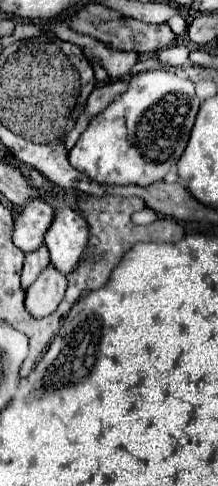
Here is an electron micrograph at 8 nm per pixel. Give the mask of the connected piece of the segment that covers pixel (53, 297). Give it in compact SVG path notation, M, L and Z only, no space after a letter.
M49 263L49 267L45 267L45 271L41 271L37 281L27 291L27 299L25 299L27 311L33 317L51 315L57 309L57 305L61 303L65 289L67 289L67 277L61 275L61 271L57 271Z

